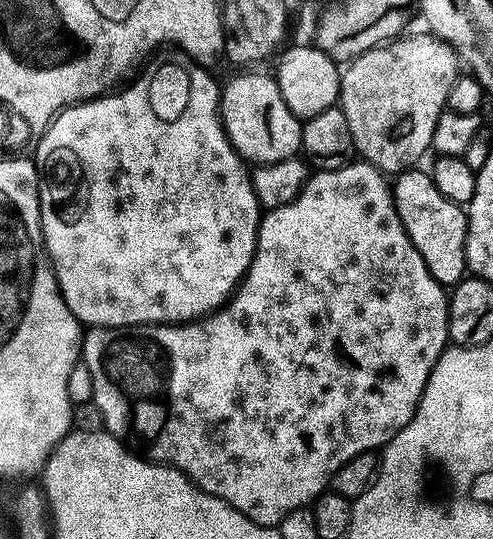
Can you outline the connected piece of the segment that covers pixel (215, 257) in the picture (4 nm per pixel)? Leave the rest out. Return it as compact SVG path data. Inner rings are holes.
M161 63L146 75L138 74L126 91L118 90L75 103L60 111L46 131L40 132L35 162L39 168L41 235L45 238L45 253L53 264L57 288L82 325L140 327L147 323L187 323L200 319L229 302L253 260L257 248L257 227L261 224L263 211L255 197L250 168L230 145L225 128L221 126L219 83L217 87L204 66L185 63Z

